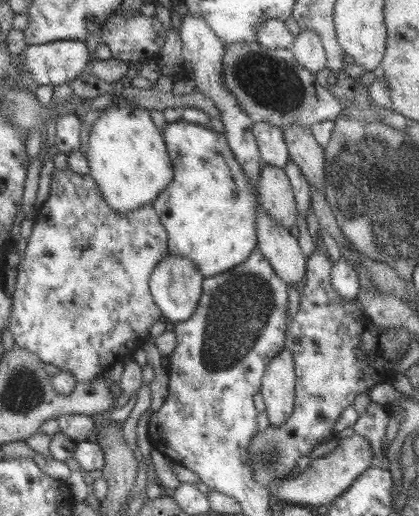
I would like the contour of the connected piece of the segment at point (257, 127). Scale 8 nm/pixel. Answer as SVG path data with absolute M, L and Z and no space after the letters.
M255 122L252 123L252 135L264 165L282 168L289 160L284 136L279 127Z

